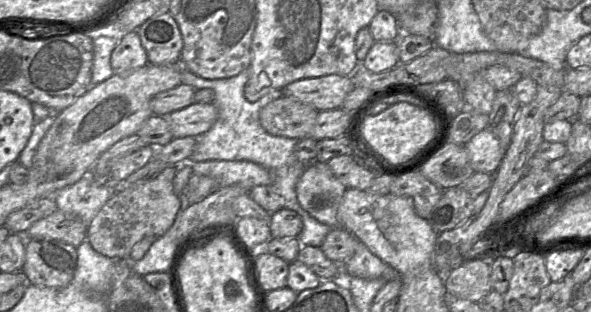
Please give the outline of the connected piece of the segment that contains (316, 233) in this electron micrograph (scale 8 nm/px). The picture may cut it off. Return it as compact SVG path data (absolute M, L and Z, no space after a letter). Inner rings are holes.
M249 67L236 76L223 79L204 79L187 69L181 68L181 82L190 85L196 90L210 88L215 92L214 104L218 110L218 117L213 126L196 138L196 146L190 159L193 162L210 160L249 161L256 163L273 174L273 186L285 200L284 208L299 214L303 222L303 229L298 235L302 245L320 247L331 231L331 227L320 223L311 217L299 204L296 194L296 185L309 163L299 161L294 155L294 148L298 139L273 136L267 133L260 124L260 110L270 102L283 96L282 90L272 90L256 102L248 101L244 96L244 88L250 79Z

